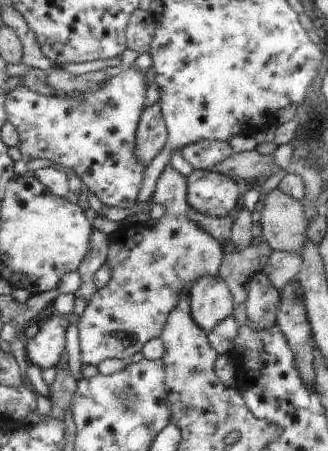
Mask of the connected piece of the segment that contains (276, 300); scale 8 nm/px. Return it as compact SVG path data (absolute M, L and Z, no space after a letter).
M259 272L252 281L250 298L246 303L246 313L253 327L263 331L278 324L281 311L281 292L269 279L269 275Z

